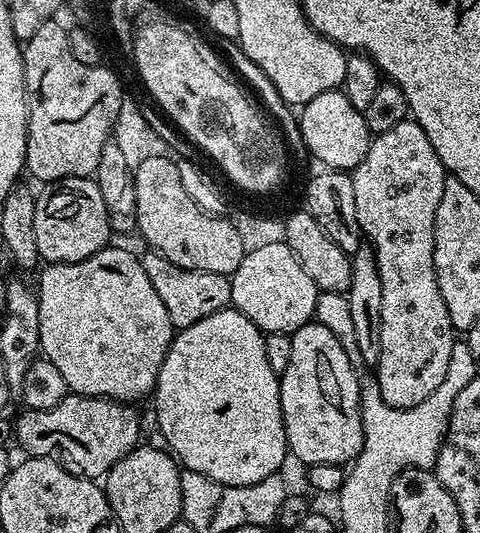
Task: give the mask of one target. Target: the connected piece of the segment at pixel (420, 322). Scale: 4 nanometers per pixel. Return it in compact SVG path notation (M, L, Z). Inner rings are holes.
M404 120L385 132L374 135L371 146L367 149L367 155L357 164L355 169L350 171L351 183L353 184L353 200L357 204L357 220L362 237L375 249L377 256L377 268L381 272L381 356L377 367L379 380L379 395L393 408L413 408L419 406L421 400L429 400L437 388L445 380L445 372L449 372L449 356L453 356L453 344L457 341L457 331L451 325L449 312L445 308L445 300L441 300L441 288L437 288L437 276L433 264L433 228L435 227L435 213L437 204L441 200L441 191L445 189L445 180L449 176L444 170L437 152L433 152L433 144L429 144L429 136L413 120Z

